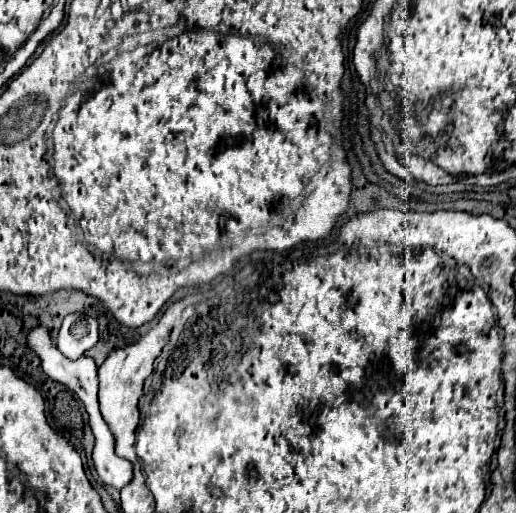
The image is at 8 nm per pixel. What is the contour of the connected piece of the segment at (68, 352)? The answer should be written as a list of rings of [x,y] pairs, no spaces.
[[[68,314],[62,322],[62,328],[58,332],[56,346],[66,358],[80,358],[86,350],[90,350],[98,342],[98,322],[84,314]]]

